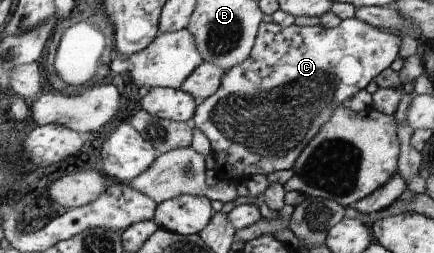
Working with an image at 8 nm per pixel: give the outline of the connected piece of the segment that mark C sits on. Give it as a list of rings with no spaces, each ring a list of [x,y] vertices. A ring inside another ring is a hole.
[[[354,16],[342,19],[335,28],[321,25],[301,27],[298,24],[282,28],[273,22],[262,21],[250,56],[226,71],[219,89],[206,101],[198,103],[193,117],[192,126],[203,132],[210,141],[213,155],[218,159],[217,170],[221,179],[238,184],[248,180],[253,174],[267,176],[276,170],[292,168],[299,154],[330,120],[334,109],[350,100],[354,94],[375,80],[377,74],[390,67],[399,56],[401,42],[400,36],[382,32]],[[230,146],[248,150],[250,160],[244,162],[244,168],[230,168]]]

